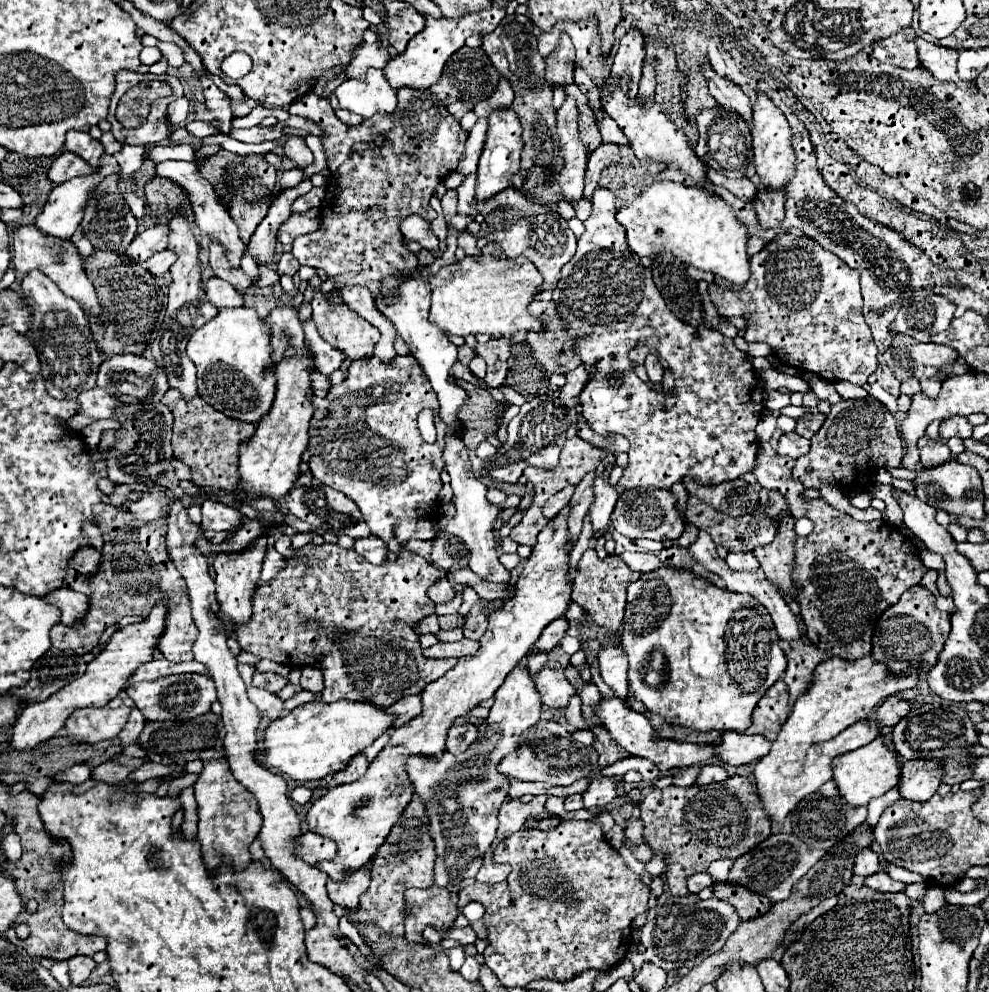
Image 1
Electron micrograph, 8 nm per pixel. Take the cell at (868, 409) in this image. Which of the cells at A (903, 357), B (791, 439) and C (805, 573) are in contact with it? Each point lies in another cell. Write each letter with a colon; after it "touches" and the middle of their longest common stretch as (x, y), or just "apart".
A: apart
B: touches (807, 452)
C: touches (795, 478)

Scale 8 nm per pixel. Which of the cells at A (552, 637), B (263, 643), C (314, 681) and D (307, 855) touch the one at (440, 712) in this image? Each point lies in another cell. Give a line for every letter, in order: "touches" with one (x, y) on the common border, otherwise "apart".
A: touches (544, 628)
B: touches (440, 677)
C: apart
D: touches (331, 839)

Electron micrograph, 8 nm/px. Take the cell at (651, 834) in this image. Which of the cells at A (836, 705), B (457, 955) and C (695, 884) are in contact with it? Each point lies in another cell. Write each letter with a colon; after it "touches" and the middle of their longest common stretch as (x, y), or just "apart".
A: touches (761, 802)
B: apart
C: touches (689, 877)

